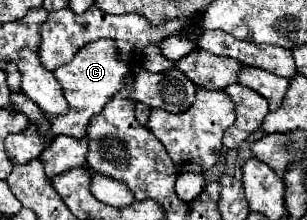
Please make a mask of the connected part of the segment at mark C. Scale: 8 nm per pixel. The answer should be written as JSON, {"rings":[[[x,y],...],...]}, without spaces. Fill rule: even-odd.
{"rings":[[[103,39],[103,41],[95,41],[95,43],[89,43],[83,49],[79,49],[77,55],[73,57],[73,61],[55,69],[53,75],[63,87],[63,95],[69,103],[69,109],[65,115],[47,115],[45,113],[47,121],[51,123],[45,137],[53,139],[57,135],[69,135],[75,139],[83,139],[91,117],[95,113],[99,113],[99,109],[103,109],[103,105],[107,105],[107,101],[111,101],[111,95],[125,85],[125,77],[129,75],[129,67],[127,67],[127,63],[123,63],[117,57],[115,41]]]}

